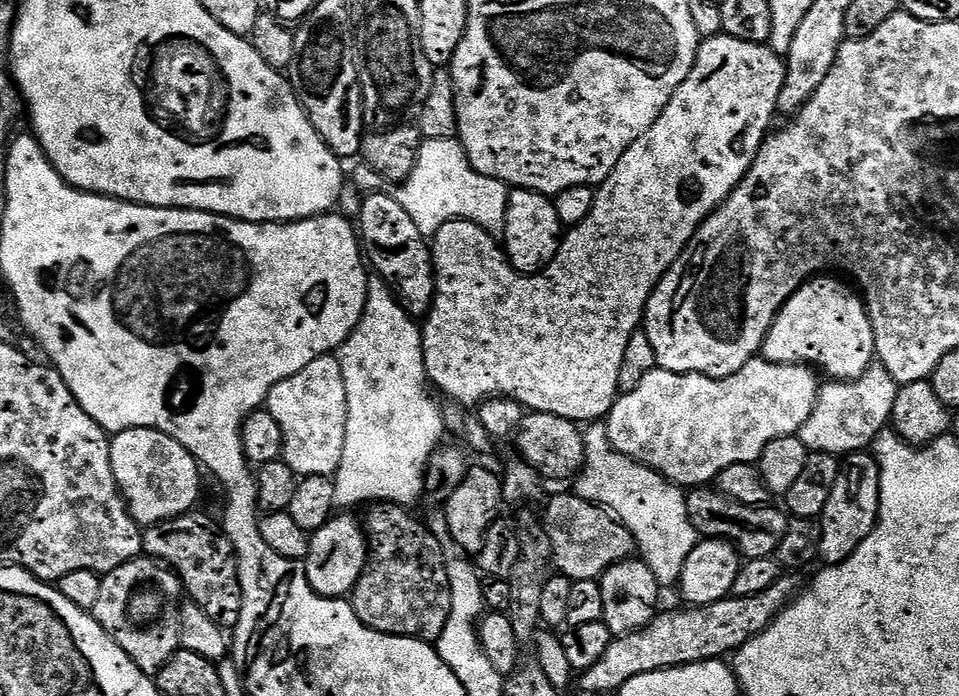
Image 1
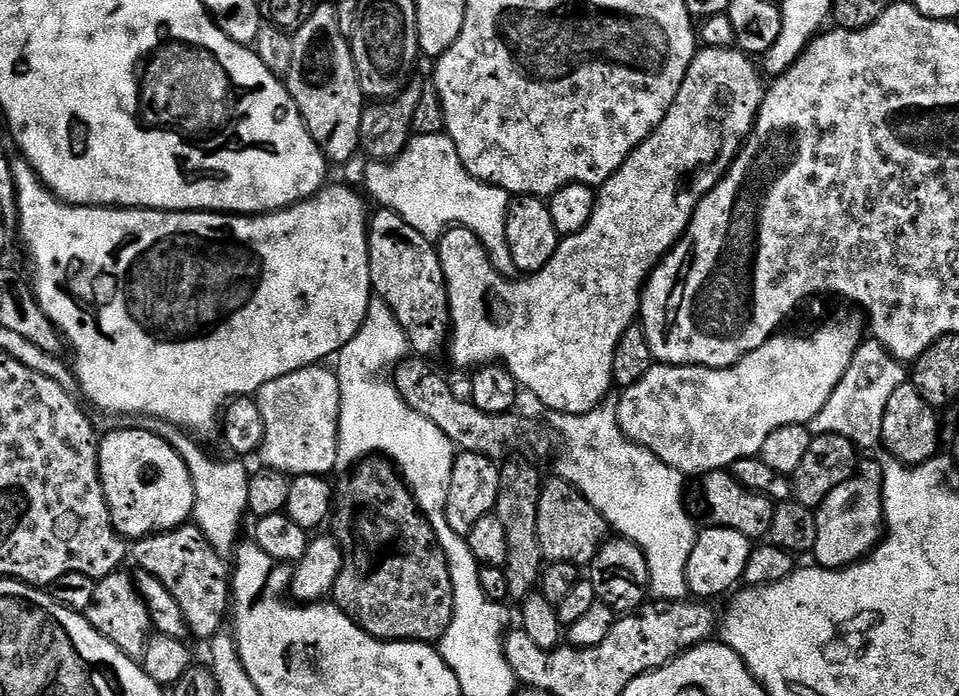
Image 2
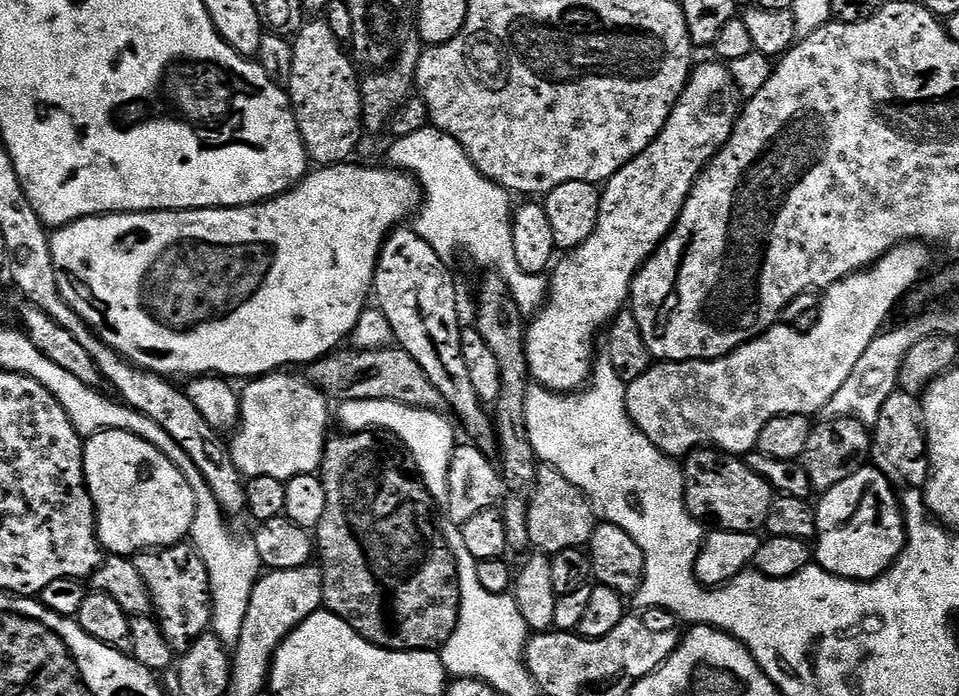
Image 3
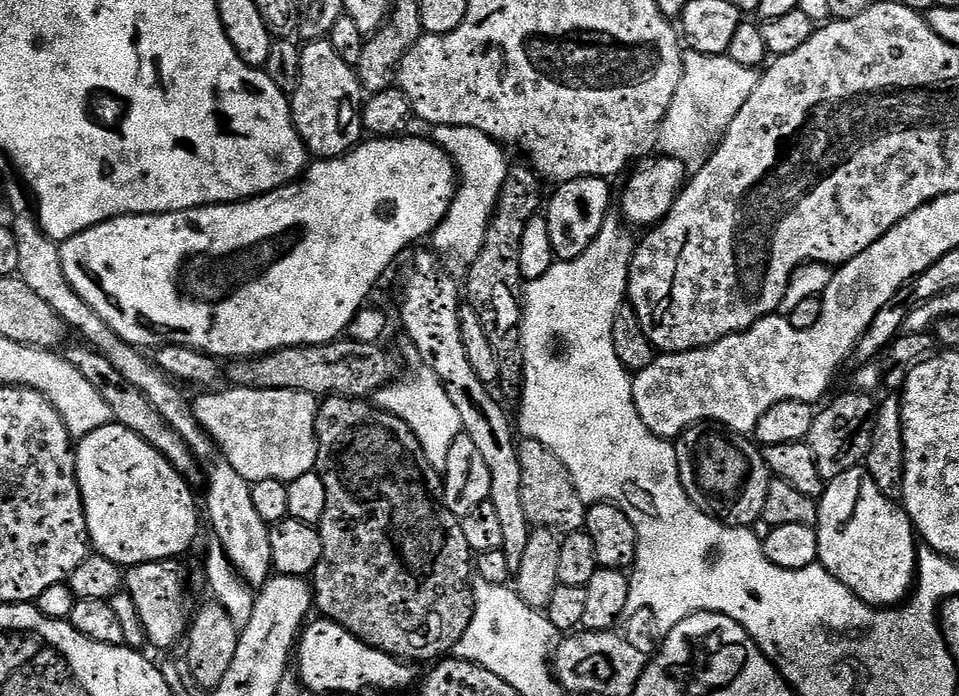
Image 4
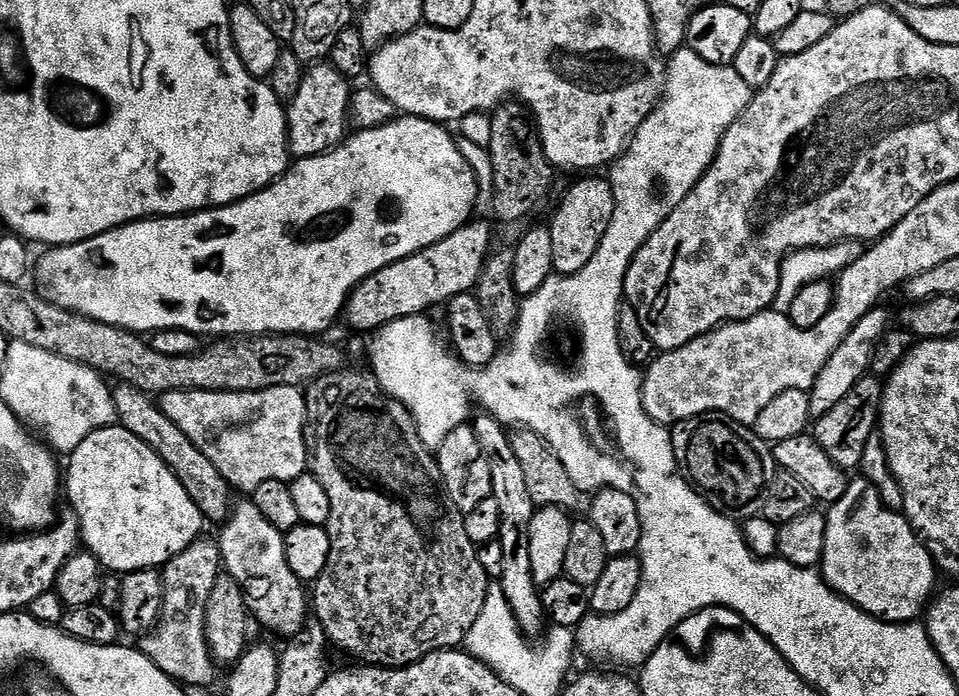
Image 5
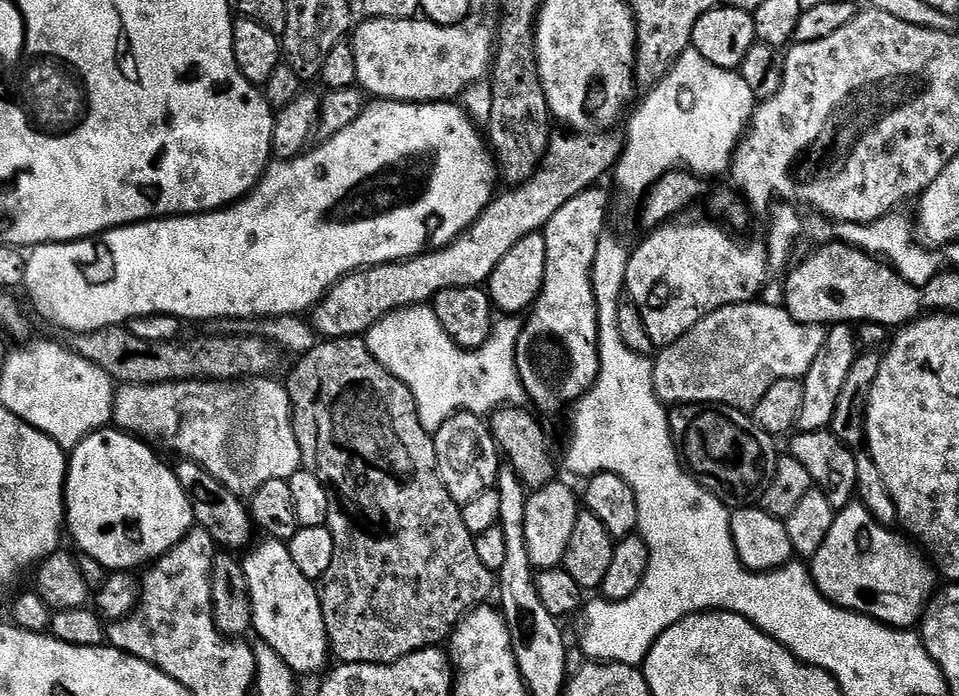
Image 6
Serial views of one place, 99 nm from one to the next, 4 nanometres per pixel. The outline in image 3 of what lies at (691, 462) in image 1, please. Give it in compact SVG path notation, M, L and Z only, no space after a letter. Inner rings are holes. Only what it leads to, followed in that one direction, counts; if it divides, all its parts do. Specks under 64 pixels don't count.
M909 242L907 244L898 244L890 249L885 256L877 260L871 268L866 268L862 272L856 272L853 276L834 282L829 288L823 289L822 296L824 301L818 307L818 319L816 325L808 332L802 332L795 326L787 328L784 322L777 322L764 331L761 336L754 337L750 342L746 342L740 348L735 348L733 352L728 352L724 356L719 356L717 360L677 360L675 362L656 362L652 367L646 370L646 374L642 374L642 378L631 381L628 384L628 393L626 394L626 402L628 403L628 417L634 424L638 426L638 430L642 430L642 434L646 434L646 438L650 438L650 442L654 446L658 446L662 452L673 458L684 458L696 451L698 448L705 446L710 448L718 448L721 452L728 452L732 456L743 457L745 454L753 451L758 442L758 434L762 434L762 426L766 426L766 422L770 422L779 416L786 414L802 414L809 418L815 417L817 414L823 413L824 408L833 398L834 394L841 389L842 384L849 378L850 372L854 370L859 358L862 357L867 347L874 342L876 336L881 334L884 323L888 320L888 315L892 312L892 307L915 286L920 280L920 275L924 272L924 267L928 264L928 252L923 243Z

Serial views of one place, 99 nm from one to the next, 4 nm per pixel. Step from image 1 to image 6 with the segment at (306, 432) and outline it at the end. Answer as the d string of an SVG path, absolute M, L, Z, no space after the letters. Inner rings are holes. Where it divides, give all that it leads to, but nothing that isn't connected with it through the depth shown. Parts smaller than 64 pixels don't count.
M245 378L243 380L179 380L169 384L126 384L115 389L112 397L112 415L111 423L115 427L133 435L143 438L145 441L161 440L172 452L177 452L177 457L185 460L193 460L198 466L205 468L226 490L230 490L236 496L247 497L262 482L274 482L275 480L288 481L295 472L301 471L300 464L300 444L296 441L296 432L292 429L292 424L288 419L292 416L294 405L292 399L288 397L287 389L283 383L280 384L276 378Z

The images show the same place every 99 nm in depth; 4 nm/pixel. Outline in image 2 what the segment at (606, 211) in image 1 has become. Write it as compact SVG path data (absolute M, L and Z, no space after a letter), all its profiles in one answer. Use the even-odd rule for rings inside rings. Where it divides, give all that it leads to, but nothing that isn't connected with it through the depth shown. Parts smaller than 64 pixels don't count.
M701 47L692 60L690 70L678 90L678 98L674 98L674 106L662 118L662 122L647 136L644 141L628 156L628 161L605 184L599 185L596 197L596 209L590 218L590 222L578 234L566 236L561 239L556 248L554 258L546 262L542 270L525 275L523 278L505 279L502 273L491 264L487 250L482 242L470 231L461 227L449 227L438 241L438 251L442 262L442 274L448 291L448 319L450 321L450 339L446 345L446 352L452 355L452 360L460 368L475 370L483 368L485 364L501 364L508 369L508 373L516 379L517 385L528 392L536 392L536 396L552 408L553 413L565 412L567 416L581 416L590 410L599 408L601 404L609 399L608 391L613 391L612 367L614 366L614 350L622 338L622 334L637 319L640 311L640 298L642 289L653 268L672 251L672 247L678 243L681 236L688 228L692 220L694 210L699 206L700 200L714 186L740 153L742 142L748 139L752 133L752 126L756 123L756 115L760 109L760 103L764 101L766 91L765 81L762 79L762 72L759 67L752 64L745 53L731 48L706 48Z

